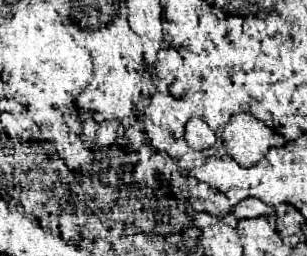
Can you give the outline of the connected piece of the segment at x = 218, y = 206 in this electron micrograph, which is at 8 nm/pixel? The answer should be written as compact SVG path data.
M195 182L189 190L189 198L191 198L191 206L195 212L207 212L211 216L225 216L231 212L231 206L225 198L225 194L215 192L213 188L209 188L203 182Z

